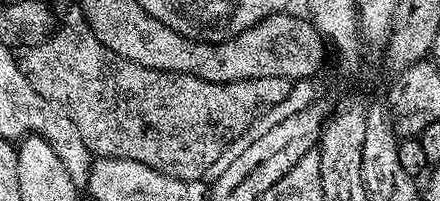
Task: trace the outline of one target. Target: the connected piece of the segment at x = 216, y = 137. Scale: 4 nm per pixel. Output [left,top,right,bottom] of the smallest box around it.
[18,22,292,180]

